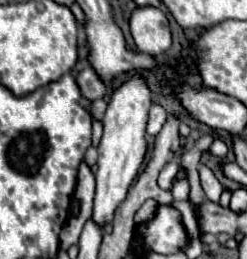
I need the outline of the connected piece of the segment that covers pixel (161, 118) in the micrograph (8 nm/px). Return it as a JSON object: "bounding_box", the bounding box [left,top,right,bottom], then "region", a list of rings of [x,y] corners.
{"bounding_box":[146,105,168,135],"region":[[[152,105],[150,113],[148,113],[148,129],[146,129],[146,133],[148,135],[158,135],[162,125],[166,123],[166,119],[168,119],[166,109],[162,105]]]}

